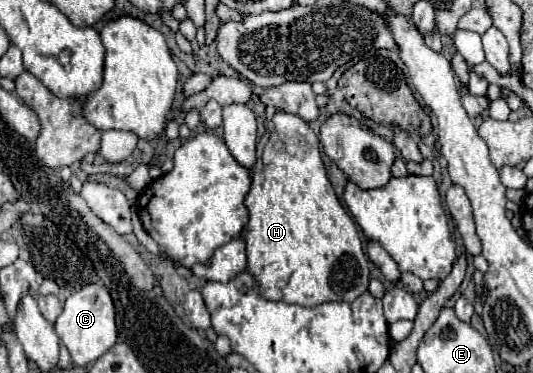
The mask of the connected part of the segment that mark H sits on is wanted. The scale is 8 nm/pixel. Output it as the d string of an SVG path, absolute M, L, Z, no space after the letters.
M277 111L267 123L267 145L261 161L263 171L252 172L251 189L245 197L249 209L249 223L245 233L247 245L247 271L259 283L261 295L271 301L297 303L315 307L325 301L355 301L369 287L369 261L365 259L362 241L353 219L341 207L319 153L319 139L313 129L297 115Z

